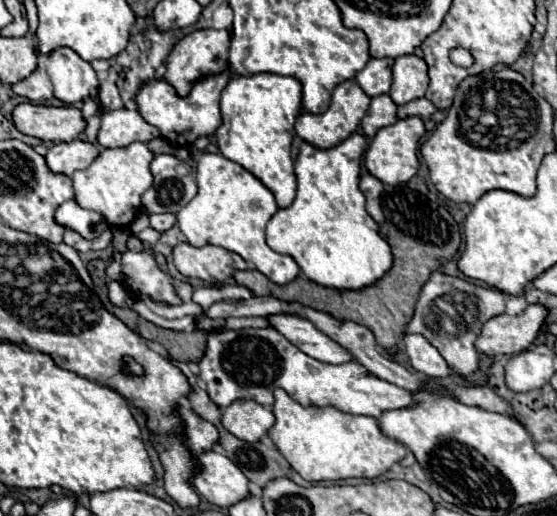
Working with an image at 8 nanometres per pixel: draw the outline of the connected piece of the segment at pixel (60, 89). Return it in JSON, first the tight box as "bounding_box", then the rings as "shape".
{"bounding_box":[41,48,97,106],"shape":[[[59,48],[51,56],[43,56],[41,60],[53,82],[55,98],[59,98],[63,104],[71,106],[77,102],[85,102],[97,92],[97,72],[77,52]]]}

